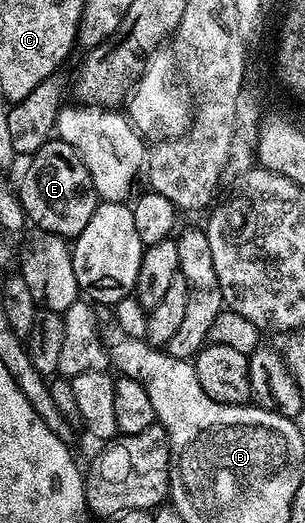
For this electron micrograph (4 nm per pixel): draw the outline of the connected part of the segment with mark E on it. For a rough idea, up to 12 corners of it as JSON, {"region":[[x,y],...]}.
{"region":[[76,148],[29,159],[18,199],[37,229],[73,240],[100,201]]}

